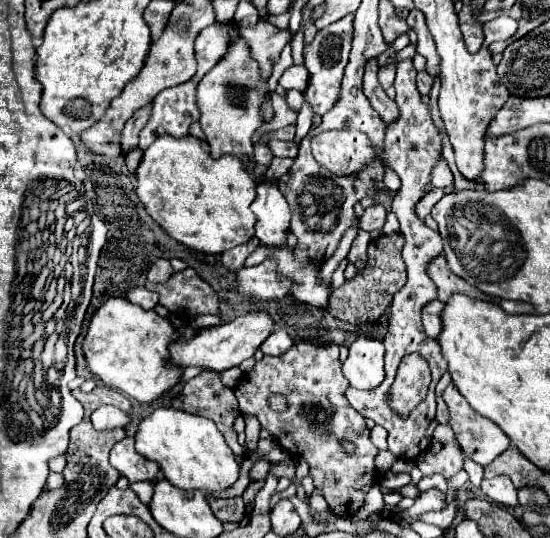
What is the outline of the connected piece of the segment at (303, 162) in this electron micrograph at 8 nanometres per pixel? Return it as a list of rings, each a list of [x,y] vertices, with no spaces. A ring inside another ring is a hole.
[[[307,134],[299,142],[295,164],[285,176],[277,180],[277,186],[291,208],[291,232],[297,236],[297,246],[293,250],[295,260],[299,260],[299,264],[321,266],[333,256],[343,234],[349,228],[357,228],[359,218],[355,216],[353,206],[355,202],[365,198],[367,192],[373,192],[373,180],[383,178],[383,166],[379,164],[379,160],[375,160],[375,164],[359,170],[353,176],[335,176],[333,172],[327,172],[323,166],[319,166],[317,160],[313,160],[309,142],[311,138]]]

